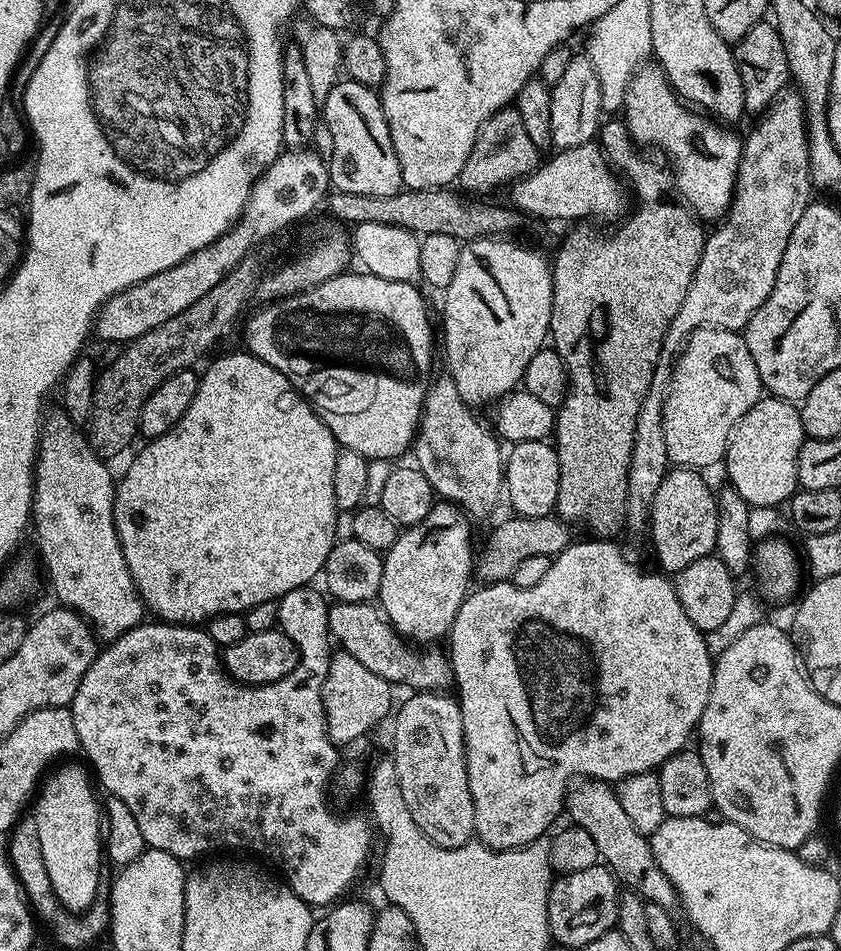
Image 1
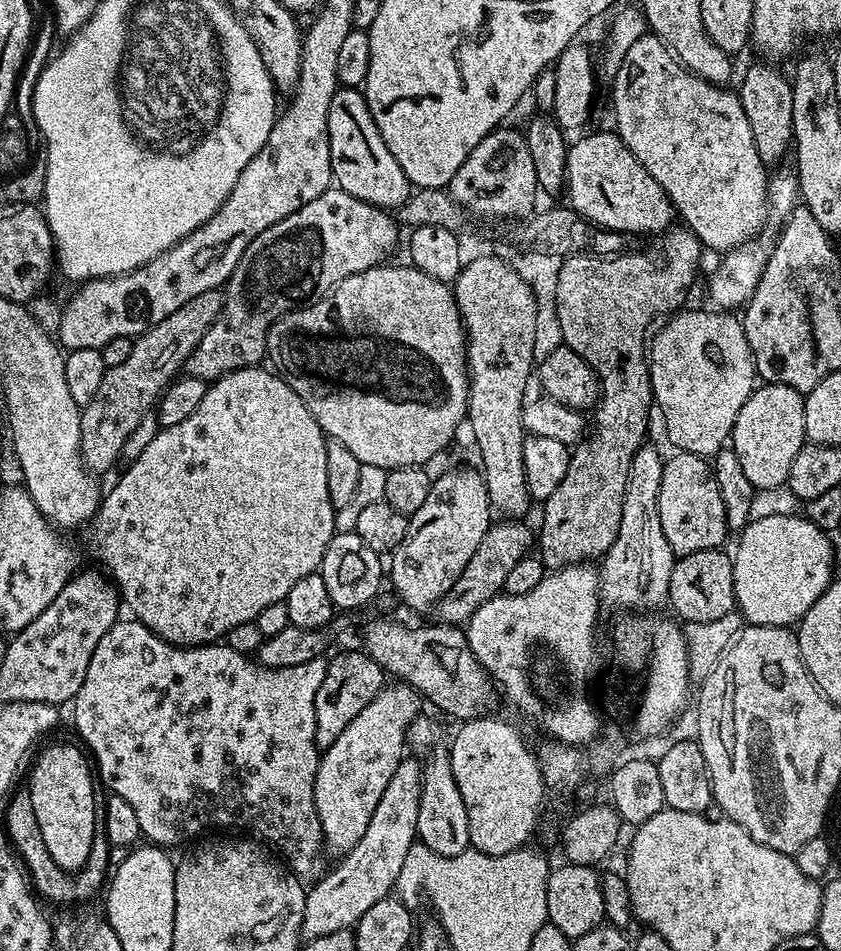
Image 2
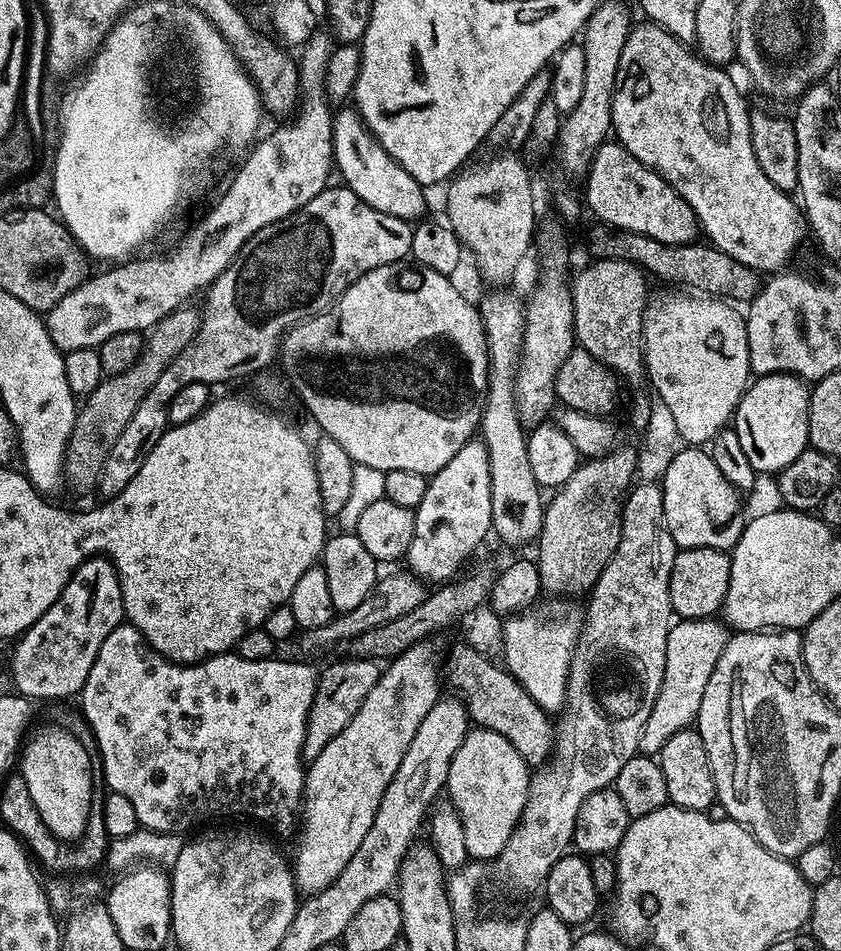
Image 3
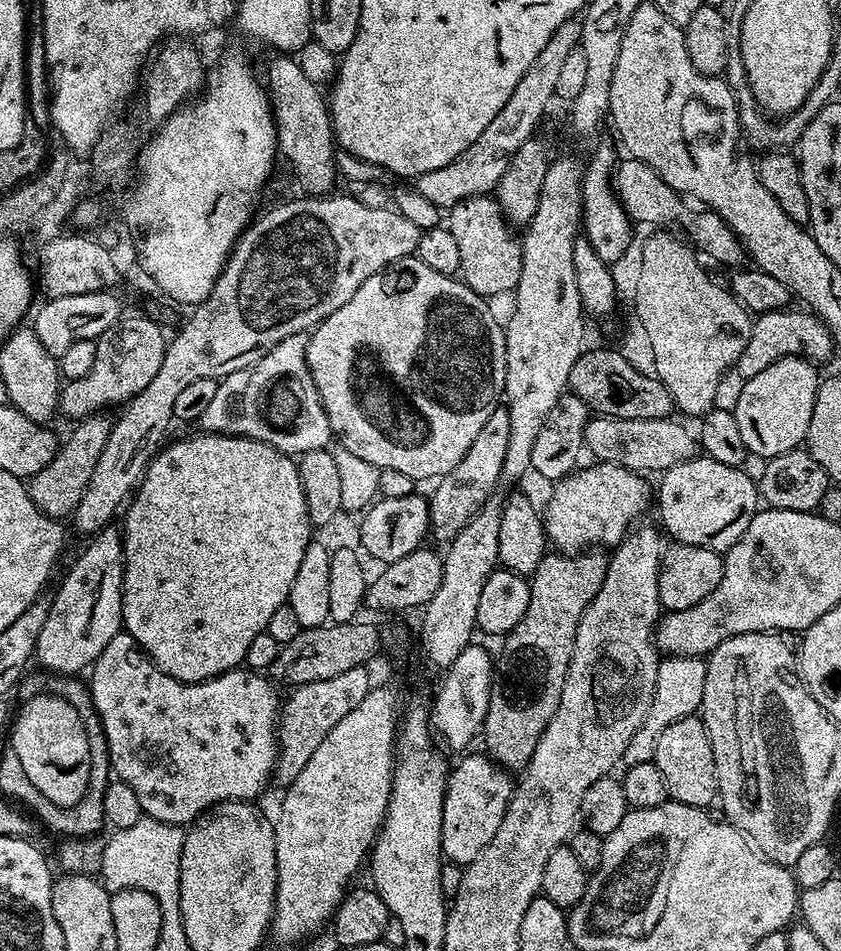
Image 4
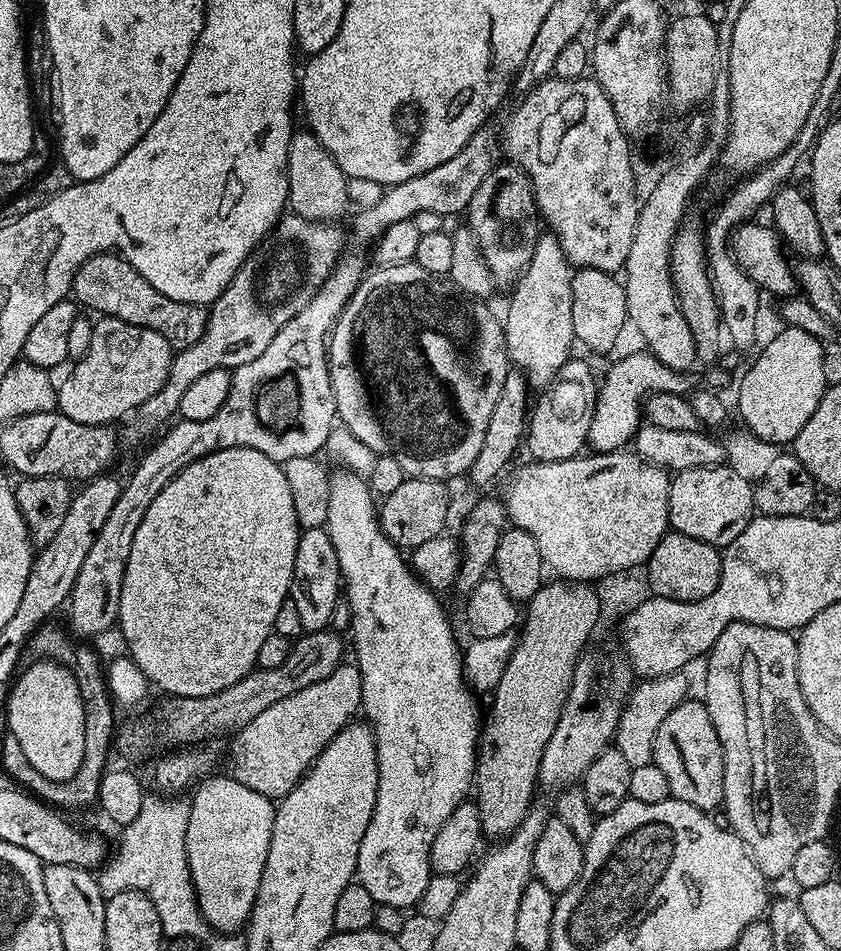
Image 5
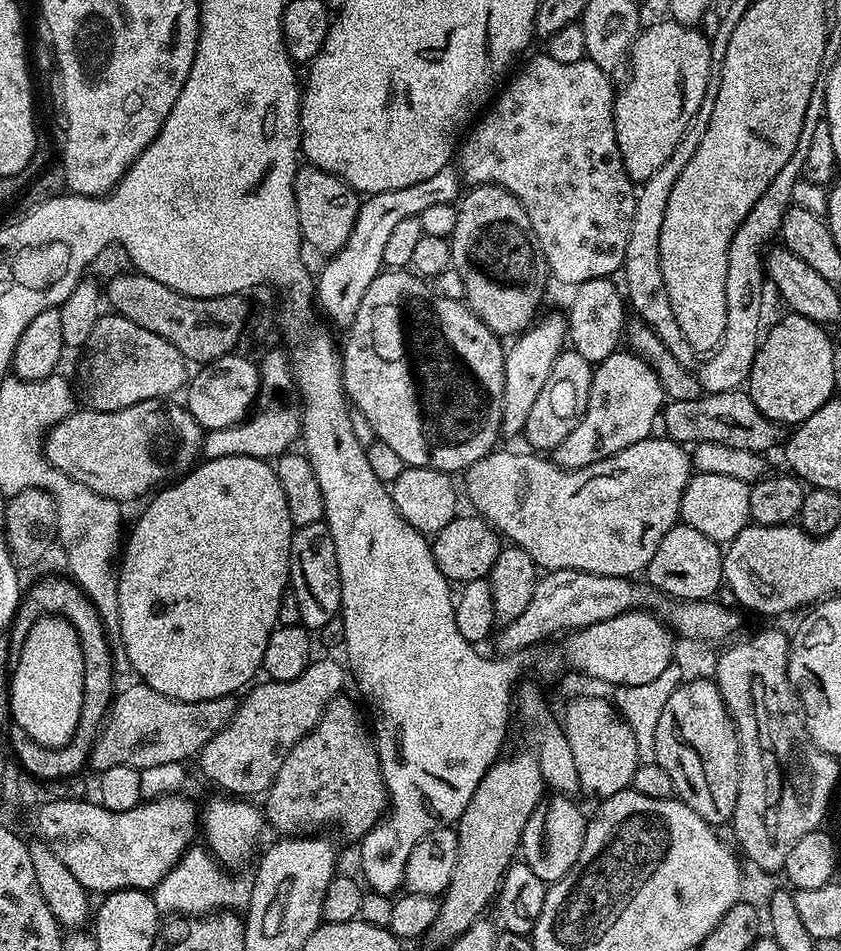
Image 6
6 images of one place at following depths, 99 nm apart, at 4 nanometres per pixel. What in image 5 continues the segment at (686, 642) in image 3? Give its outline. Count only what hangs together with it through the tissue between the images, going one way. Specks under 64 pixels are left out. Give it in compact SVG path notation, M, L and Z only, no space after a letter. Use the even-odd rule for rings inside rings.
M678 671L665 676L649 676L641 679L628 695L622 718L616 727L614 746L633 769L653 763L654 738L658 734L658 726L662 726L663 720L669 716L670 710L674 710L674 706L689 699L688 680L684 675L683 671Z

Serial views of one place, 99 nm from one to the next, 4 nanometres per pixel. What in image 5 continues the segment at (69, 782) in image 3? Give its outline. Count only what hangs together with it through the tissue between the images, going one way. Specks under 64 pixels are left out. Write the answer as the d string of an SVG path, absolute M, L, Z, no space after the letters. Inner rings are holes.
M40 658L37 659L37 664L32 664L24 673L21 671L19 673L18 679L11 685L12 693L8 696L8 728L12 731L13 736L16 738L14 740L15 745L20 749L20 752L26 754L27 761L30 762L32 766L40 774L45 776L48 780L69 780L74 776L78 770L78 766L82 764L82 758L84 757L84 746L85 746L85 726L84 726L84 703L82 702L82 694L78 690L78 682L74 678L72 669L66 664L61 664L58 660L53 660L51 658Z

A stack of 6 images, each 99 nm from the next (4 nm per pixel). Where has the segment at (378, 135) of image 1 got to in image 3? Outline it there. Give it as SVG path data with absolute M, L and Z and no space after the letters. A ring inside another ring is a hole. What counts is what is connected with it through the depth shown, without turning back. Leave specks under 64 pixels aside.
M344 106L332 118L332 151L334 164L343 183L351 192L358 194L366 206L374 206L374 210L382 210L382 214L394 214L394 218L402 218L416 222L425 215L425 189L394 158L390 158L381 150L380 144L372 133L364 127L364 119L355 107Z

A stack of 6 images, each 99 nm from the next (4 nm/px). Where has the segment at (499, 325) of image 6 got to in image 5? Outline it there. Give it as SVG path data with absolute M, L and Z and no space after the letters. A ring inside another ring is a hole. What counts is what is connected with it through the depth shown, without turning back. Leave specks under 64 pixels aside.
M497 163L492 172L482 178L482 186L478 186L474 198L470 198L466 219L466 226L474 234L484 261L492 269L493 285L515 285L530 266L534 246L542 235L542 221L536 210L532 179L517 164Z

